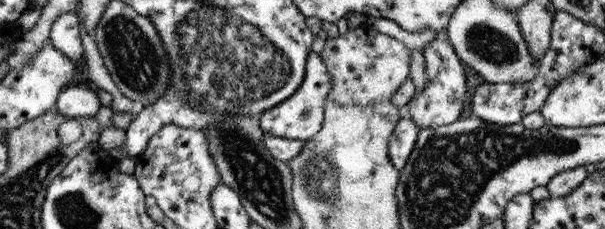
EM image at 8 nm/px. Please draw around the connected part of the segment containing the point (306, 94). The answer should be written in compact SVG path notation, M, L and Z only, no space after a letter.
M311 52L307 58L306 78L300 88L289 99L275 104L273 109L259 115L259 125L265 134L293 140L306 140L319 133L324 122L324 105L331 91L329 73L319 54Z

